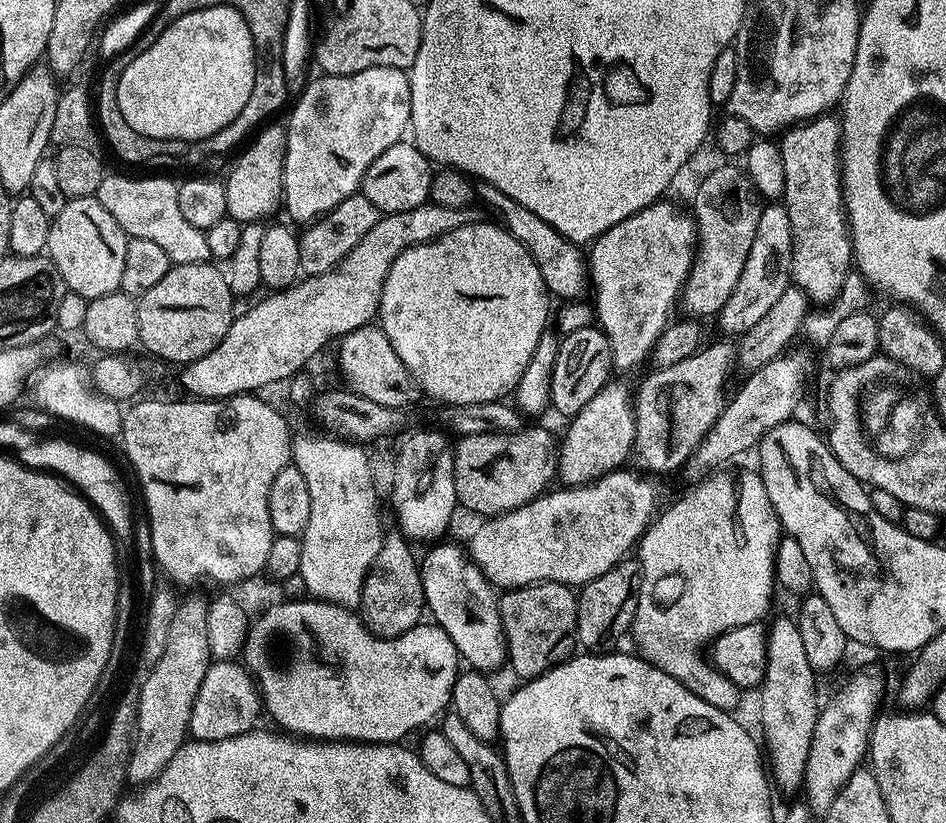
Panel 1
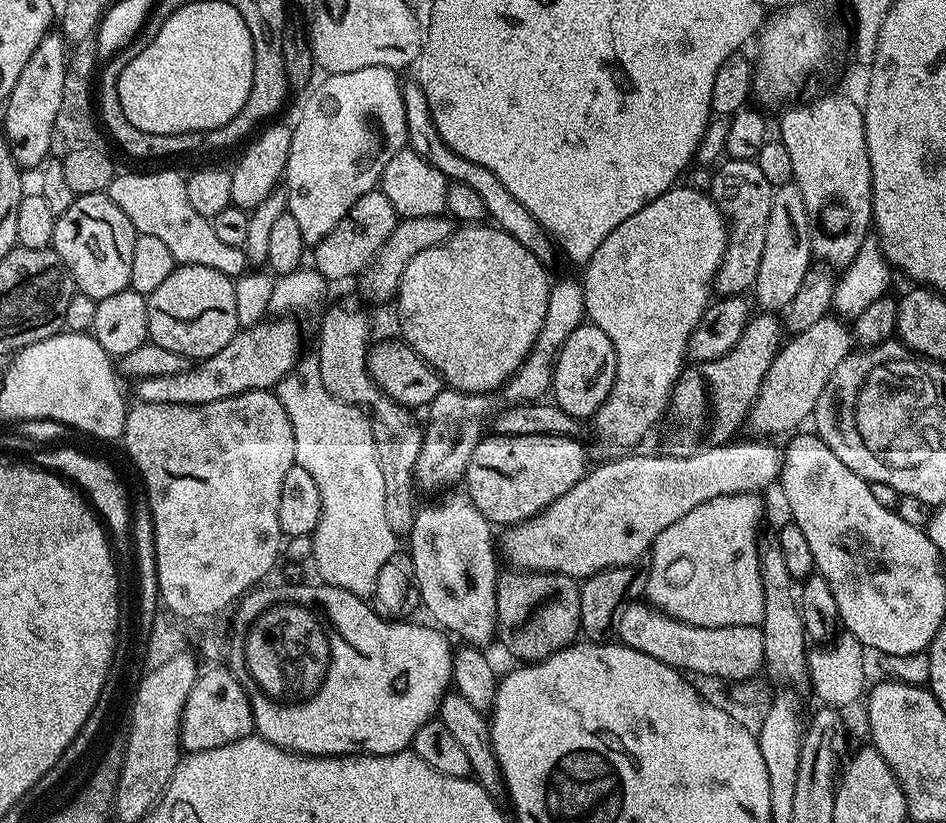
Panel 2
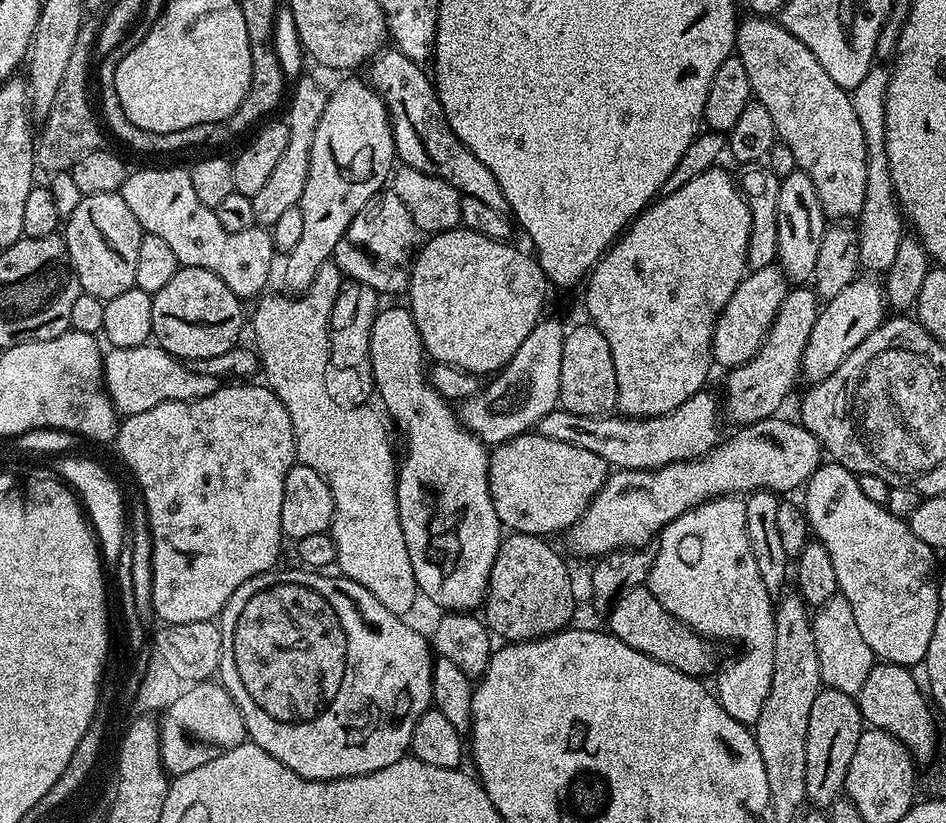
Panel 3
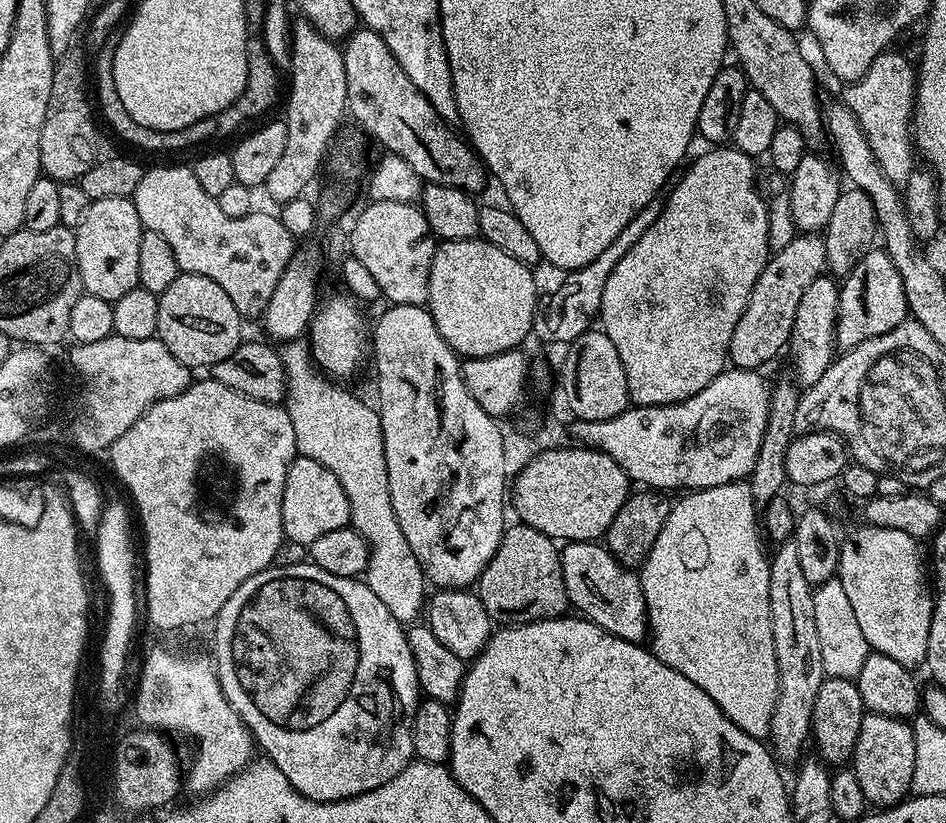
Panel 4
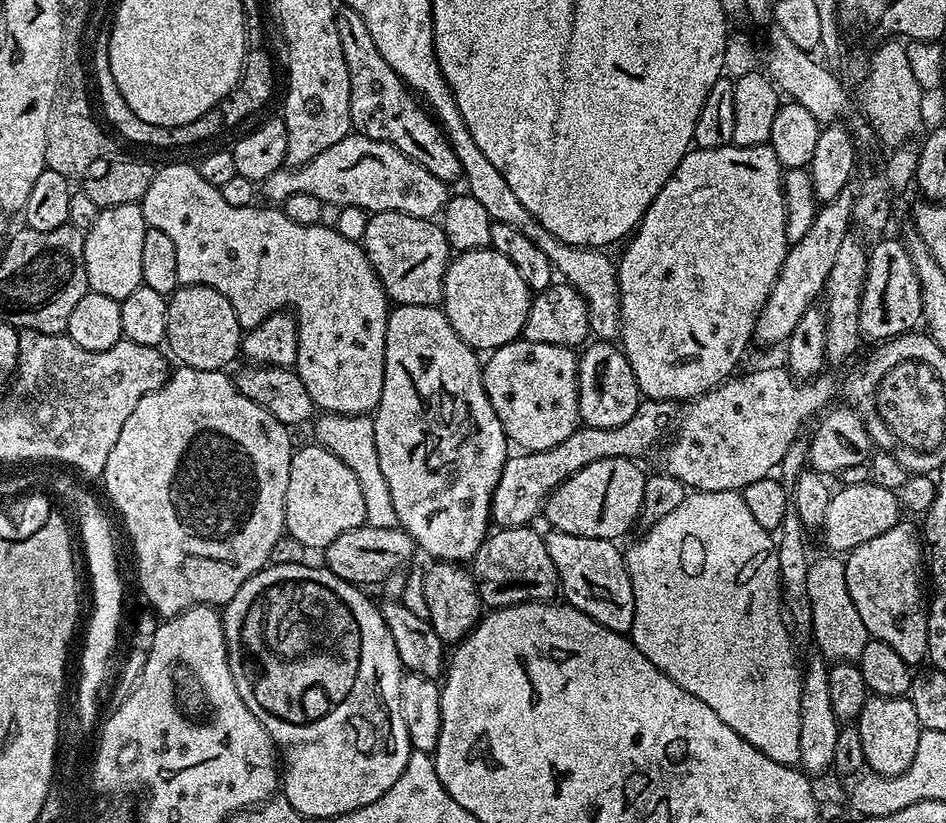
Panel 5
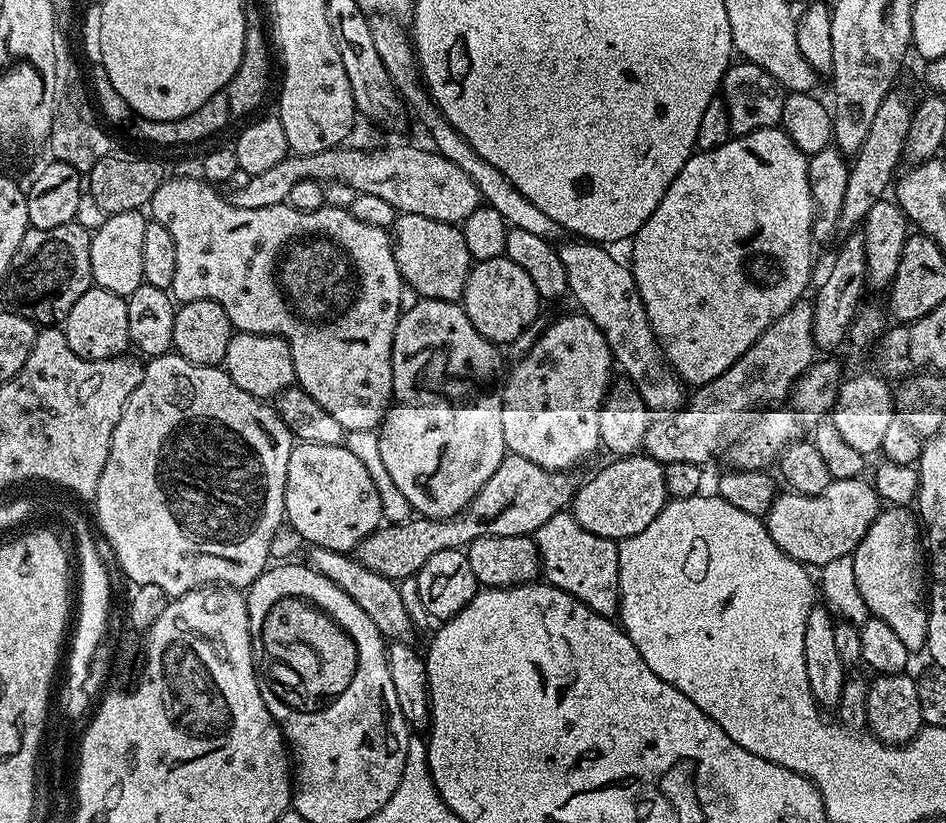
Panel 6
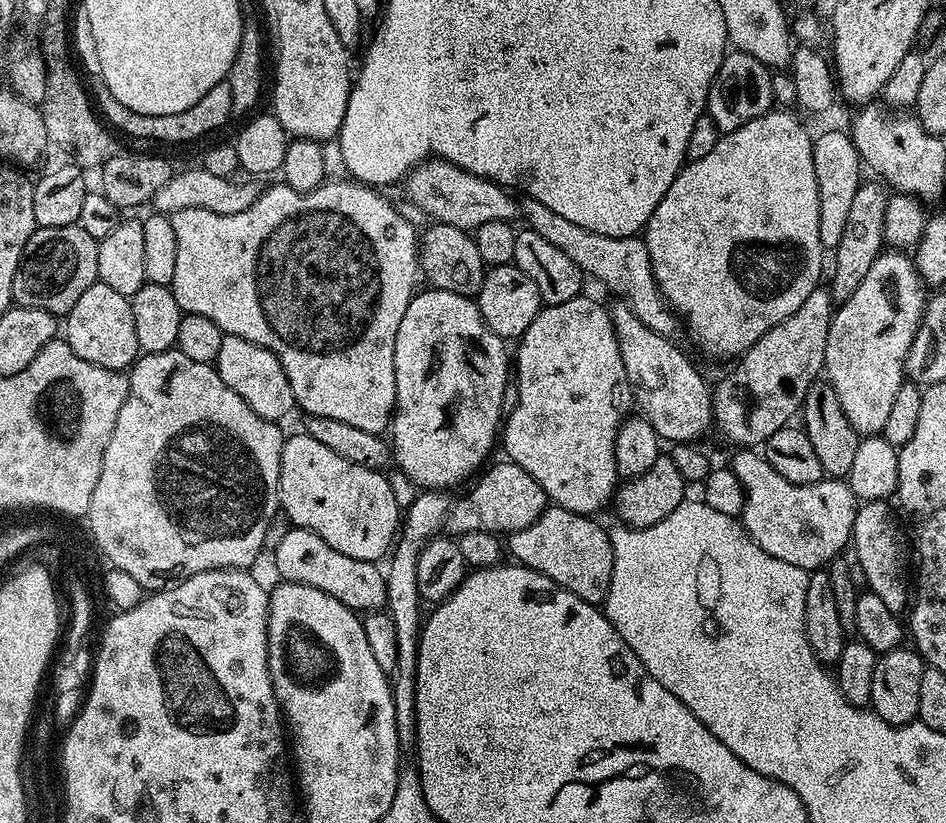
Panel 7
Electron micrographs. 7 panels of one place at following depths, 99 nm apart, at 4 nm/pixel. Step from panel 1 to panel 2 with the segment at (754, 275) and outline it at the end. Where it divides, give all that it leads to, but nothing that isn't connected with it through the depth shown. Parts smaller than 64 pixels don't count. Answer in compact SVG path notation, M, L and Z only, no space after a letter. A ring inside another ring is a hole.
M793 183L777 187L772 194L770 223L766 226L766 246L762 249L762 262L754 285L756 300L763 311L773 314L787 309L788 303L798 294L809 268L814 263L812 229L808 223L802 194Z

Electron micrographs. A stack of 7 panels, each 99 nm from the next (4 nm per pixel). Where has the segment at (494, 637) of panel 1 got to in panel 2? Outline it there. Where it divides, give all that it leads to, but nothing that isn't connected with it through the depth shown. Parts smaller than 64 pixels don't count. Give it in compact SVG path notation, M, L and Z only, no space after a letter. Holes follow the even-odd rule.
M448 490L443 493L441 500L436 500L433 504L428 504L424 509L422 507L415 513L413 522L410 525L410 537L412 536L412 551L410 557L415 572L415 585L419 589L419 603L428 607L428 612L433 616L435 623L439 625L445 633L451 634L453 637L461 636L461 641L464 641L470 646L488 646L491 640L497 635L496 630L496 582L498 579L498 567L496 568L496 556L498 560L498 552L492 549L492 532L494 532L493 525L489 524L487 518L480 513L478 506L474 504L471 497L468 496L467 491L460 490L460 492L452 492L456 490Z

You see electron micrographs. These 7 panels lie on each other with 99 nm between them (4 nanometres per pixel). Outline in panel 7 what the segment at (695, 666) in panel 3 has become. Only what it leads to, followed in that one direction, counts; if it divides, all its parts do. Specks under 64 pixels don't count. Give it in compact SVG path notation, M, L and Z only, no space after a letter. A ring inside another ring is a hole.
M549 506L544 509L543 514L525 529L517 532L507 533L506 550L512 554L511 559L517 564L524 564L527 568L538 570L546 574L558 586L578 594L586 602L600 606L610 590L610 578L614 566L614 550L612 549L612 537L609 529L603 528L592 516L583 516L577 512L571 512L565 508Z

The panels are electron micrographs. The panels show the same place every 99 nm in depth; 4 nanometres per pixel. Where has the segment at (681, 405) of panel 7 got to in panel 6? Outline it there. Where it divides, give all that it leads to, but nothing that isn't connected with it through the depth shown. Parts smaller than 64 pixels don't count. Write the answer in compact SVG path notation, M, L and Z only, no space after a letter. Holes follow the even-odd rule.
M580 238L569 239L569 244L561 243L558 248L560 261L566 272L566 282L570 296L576 299L576 304L581 313L594 322L594 326L602 332L602 338L606 338L606 346L612 351L612 359L615 367L620 368L625 377L634 385L645 406L656 414L671 414L681 407L686 400L686 392L681 381L670 371L661 351L656 343L656 336L652 333L652 327L648 325L644 307L640 301L640 291L632 277L631 267L611 256L607 247L595 242L585 242Z

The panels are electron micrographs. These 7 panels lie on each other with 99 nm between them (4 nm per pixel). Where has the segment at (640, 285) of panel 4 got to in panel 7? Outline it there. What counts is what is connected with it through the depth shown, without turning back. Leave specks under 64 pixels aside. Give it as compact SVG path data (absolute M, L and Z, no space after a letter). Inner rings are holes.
M779 110L762 114L754 118L754 122L746 122L746 126L738 130L723 133L714 150L706 154L706 158L688 160L685 163L674 178L670 190L666 190L666 198L658 202L654 214L642 229L642 239L650 254L654 278L658 282L660 293L682 321L683 327L684 324L688 327L693 342L704 343L716 356L743 356L747 348L754 346L754 342L758 342L758 338L766 334L766 330L790 318L790 314L794 314L794 310L798 310L798 306L802 306L802 302L806 302L806 298L810 298L812 291L821 283L820 271L824 268L826 249L820 240L818 228L818 178L814 174L813 139L813 133L808 133L800 125L800 120L794 113Z

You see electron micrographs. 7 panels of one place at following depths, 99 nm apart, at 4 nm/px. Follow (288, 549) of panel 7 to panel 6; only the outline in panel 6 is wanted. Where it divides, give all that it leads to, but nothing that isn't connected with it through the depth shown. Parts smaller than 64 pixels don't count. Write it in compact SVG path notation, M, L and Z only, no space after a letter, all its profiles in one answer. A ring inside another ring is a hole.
M309 547L307 552L308 567L330 578L330 582L334 582L338 590L346 590L346 594L350 594L350 598L354 598L359 608L370 617L370 622L374 622L381 636L392 642L404 642L409 639L408 635L412 632L412 616L408 613L408 604L400 593L401 585L397 581L367 569L360 560L353 558L347 552L314 547Z

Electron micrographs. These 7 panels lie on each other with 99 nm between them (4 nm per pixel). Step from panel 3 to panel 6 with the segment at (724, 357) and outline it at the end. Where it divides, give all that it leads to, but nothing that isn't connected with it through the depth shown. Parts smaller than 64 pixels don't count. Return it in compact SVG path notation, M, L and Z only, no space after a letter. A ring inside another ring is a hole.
M896 90L889 92L882 106L878 106L878 114L874 114L874 122L870 122L870 131L862 141L862 146L851 157L846 178L846 196L840 210L839 223L841 225L852 224L855 220L856 223L862 222L870 206L874 206L874 202L881 200L887 193L884 191L887 188L889 191L893 183L894 172L892 176L892 170L897 160L899 162L901 159L906 130L910 128L913 109L913 105L908 104L907 98L899 96L898 92Z

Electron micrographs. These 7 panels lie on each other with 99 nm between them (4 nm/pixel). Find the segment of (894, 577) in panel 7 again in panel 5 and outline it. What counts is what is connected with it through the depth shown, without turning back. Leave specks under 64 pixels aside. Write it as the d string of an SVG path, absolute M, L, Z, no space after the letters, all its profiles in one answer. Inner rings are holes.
M907 522L896 525L893 531L878 534L878 538L870 538L870 542L862 542L862 546L853 548L844 560L846 585L854 607L868 631L869 637L886 642L890 650L895 650L898 658L902 658L909 666L920 666L928 660L928 610L929 601L924 600L924 584L926 588L926 556L920 553L922 540Z

